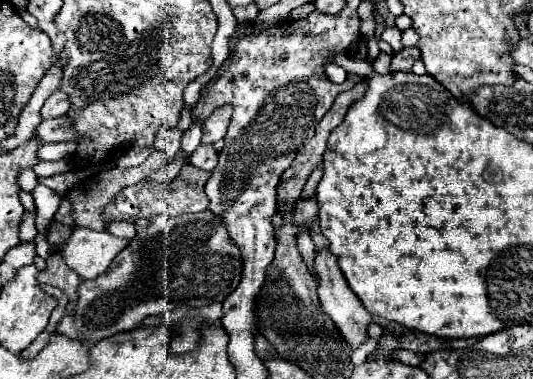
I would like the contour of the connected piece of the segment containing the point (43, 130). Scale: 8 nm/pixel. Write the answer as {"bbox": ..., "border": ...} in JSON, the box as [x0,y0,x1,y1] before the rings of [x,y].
{"bbox":[35,115,75,143],"border":[[[67,115],[57,119],[45,119],[35,129],[39,139],[43,143],[49,141],[75,141],[75,129],[71,129],[71,121],[67,121]]]}

